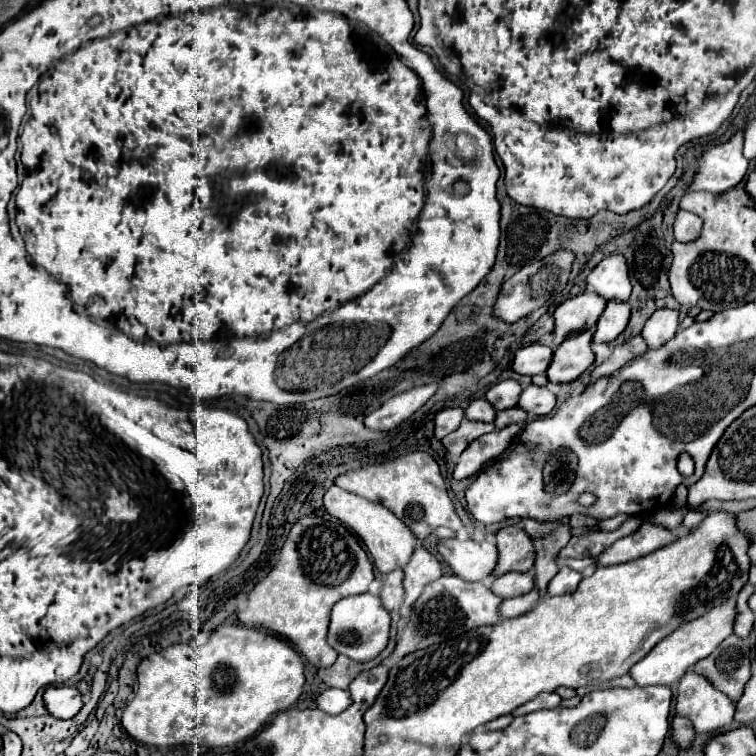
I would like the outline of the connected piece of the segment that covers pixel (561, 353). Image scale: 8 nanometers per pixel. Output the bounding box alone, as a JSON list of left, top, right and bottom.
[545,331,595,383]

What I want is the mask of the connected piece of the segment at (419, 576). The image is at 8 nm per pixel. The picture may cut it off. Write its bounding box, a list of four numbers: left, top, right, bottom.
[403,547,443,605]

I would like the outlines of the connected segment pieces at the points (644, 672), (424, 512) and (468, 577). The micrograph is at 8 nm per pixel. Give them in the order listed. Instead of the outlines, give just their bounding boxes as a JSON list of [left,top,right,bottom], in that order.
[[629,599,735,687],[335,451,463,539],[437,539,497,581]]

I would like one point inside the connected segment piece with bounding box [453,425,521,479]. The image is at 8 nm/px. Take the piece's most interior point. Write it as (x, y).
(484, 449)

